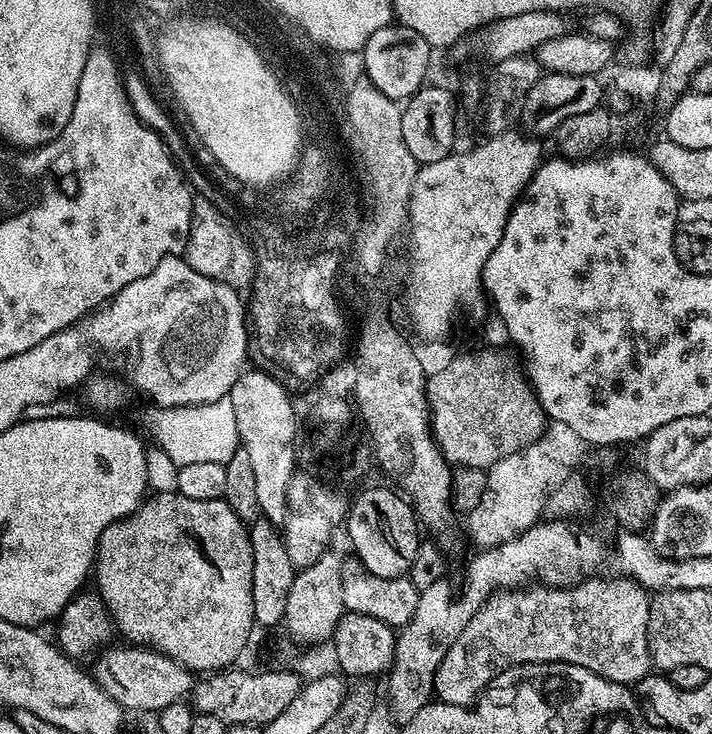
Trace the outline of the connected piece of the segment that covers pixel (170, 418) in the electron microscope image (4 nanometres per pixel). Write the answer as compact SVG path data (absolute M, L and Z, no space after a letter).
M226 398L173 408L148 406L144 412L144 424L156 438L155 445L168 455L170 462L174 462L177 468L191 466L193 462L218 462L225 465L242 447L234 406Z

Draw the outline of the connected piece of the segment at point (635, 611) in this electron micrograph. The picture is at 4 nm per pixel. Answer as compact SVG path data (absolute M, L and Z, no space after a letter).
M585 578L570 588L525 586L495 592L466 622L466 630L458 634L458 642L446 650L446 658L434 674L434 696L441 704L469 707L498 674L519 664L573 664L582 666L610 682L639 685L653 671L648 649L649 593L631 578L596 580Z

